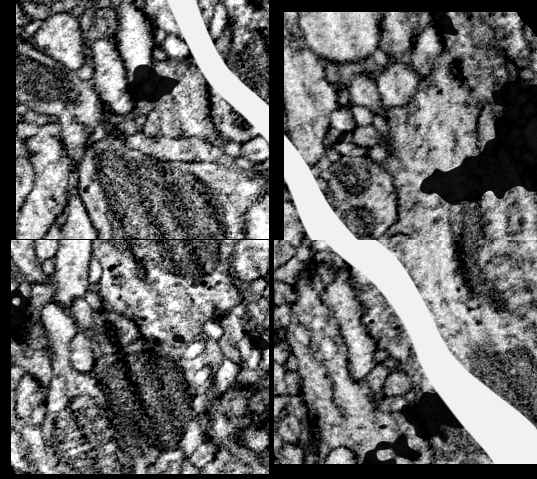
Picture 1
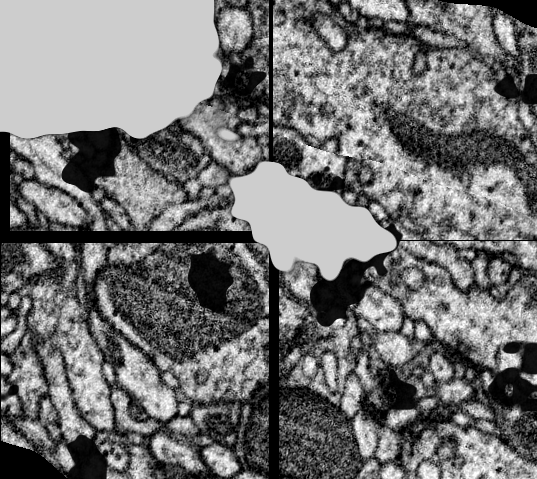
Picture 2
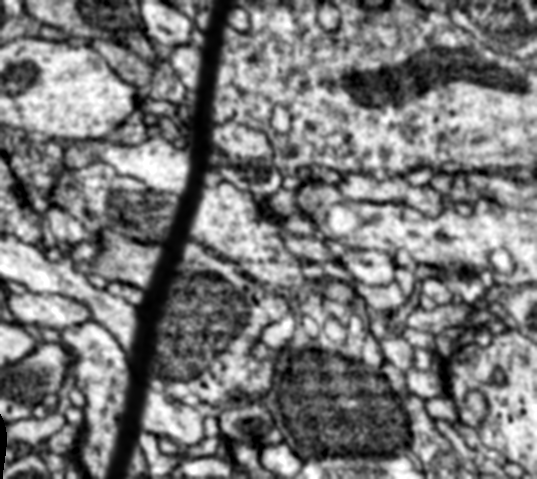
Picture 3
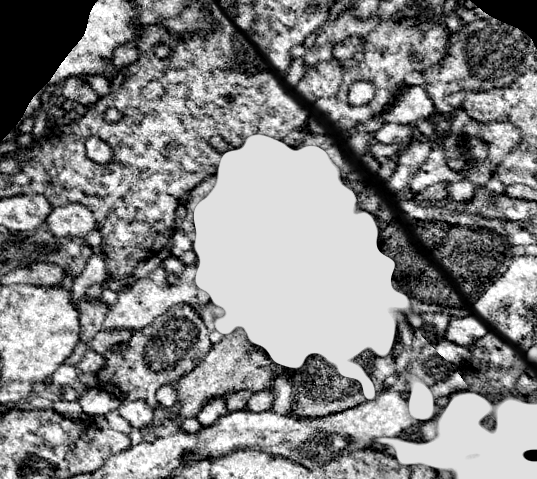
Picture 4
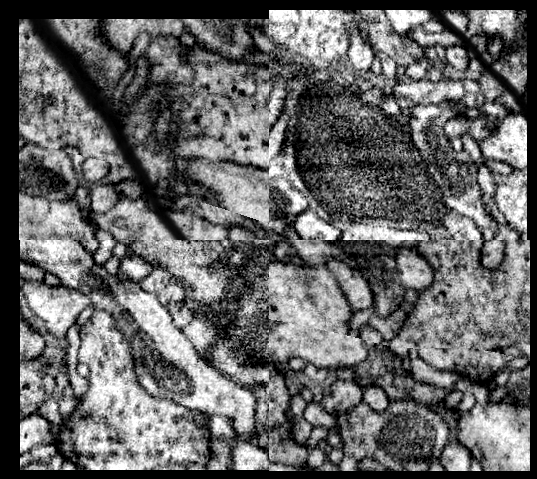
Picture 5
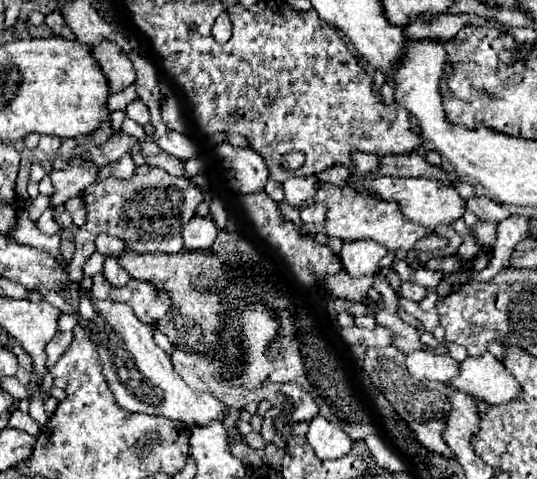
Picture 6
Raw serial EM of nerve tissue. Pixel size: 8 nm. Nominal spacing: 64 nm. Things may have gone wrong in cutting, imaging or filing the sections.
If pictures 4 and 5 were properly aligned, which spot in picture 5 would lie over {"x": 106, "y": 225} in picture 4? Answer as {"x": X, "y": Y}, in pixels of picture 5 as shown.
{"x": 433, "y": 308}

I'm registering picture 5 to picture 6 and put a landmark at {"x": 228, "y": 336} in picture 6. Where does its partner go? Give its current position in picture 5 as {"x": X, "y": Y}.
{"x": 251, "y": 322}

